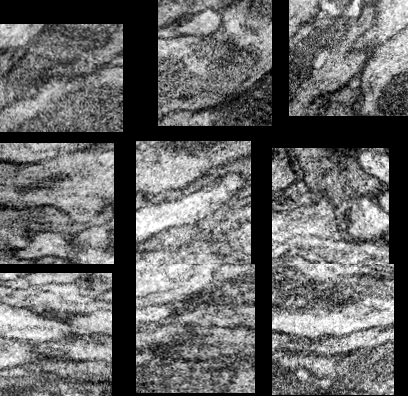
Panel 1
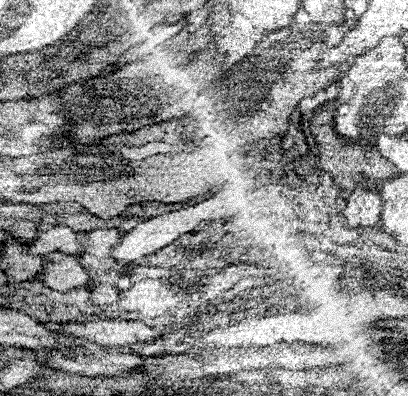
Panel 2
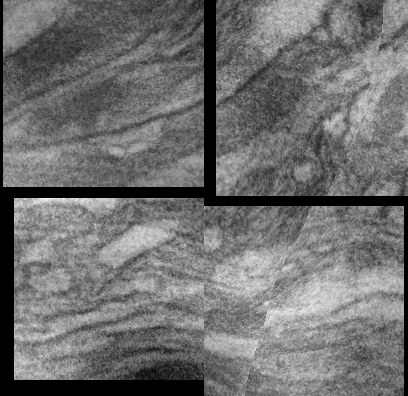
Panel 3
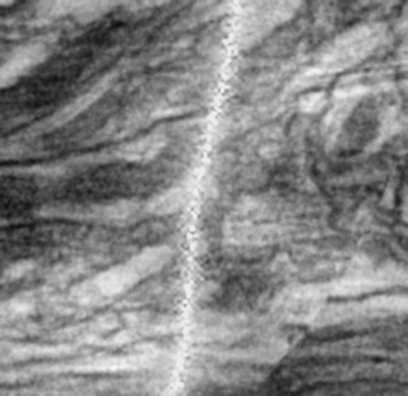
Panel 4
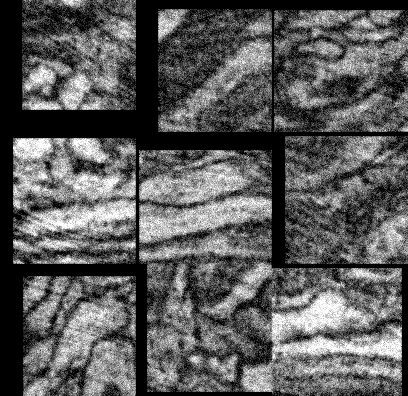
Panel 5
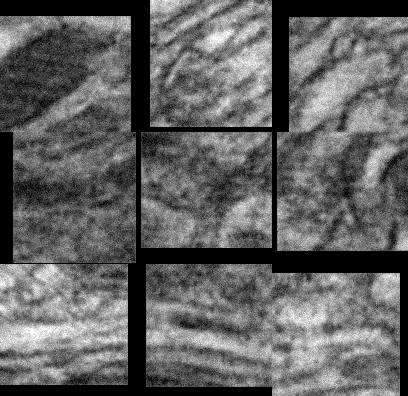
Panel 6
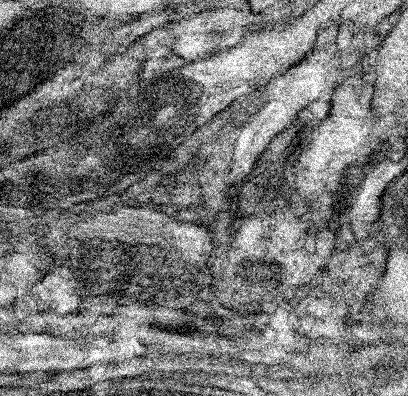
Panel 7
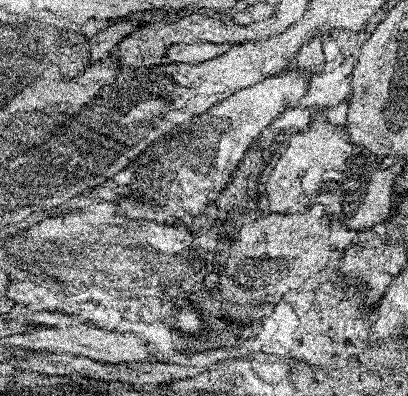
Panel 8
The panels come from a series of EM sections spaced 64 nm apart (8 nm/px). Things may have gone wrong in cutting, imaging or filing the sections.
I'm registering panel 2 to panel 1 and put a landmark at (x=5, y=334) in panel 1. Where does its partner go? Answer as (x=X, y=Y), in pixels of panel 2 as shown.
(x=38, y=348)

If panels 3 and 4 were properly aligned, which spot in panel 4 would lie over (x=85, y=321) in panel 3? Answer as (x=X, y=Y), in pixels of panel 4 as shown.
(x=50, y=353)

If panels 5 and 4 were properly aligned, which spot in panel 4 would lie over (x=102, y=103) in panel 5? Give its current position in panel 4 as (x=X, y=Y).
(x=80, y=289)

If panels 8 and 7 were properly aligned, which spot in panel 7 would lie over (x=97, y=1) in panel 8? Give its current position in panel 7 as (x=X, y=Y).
(x=110, y=1)

